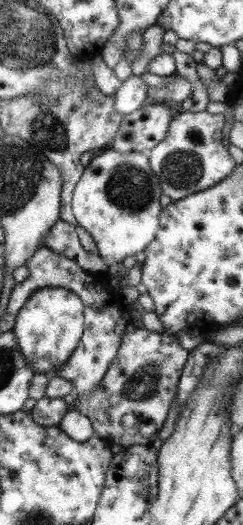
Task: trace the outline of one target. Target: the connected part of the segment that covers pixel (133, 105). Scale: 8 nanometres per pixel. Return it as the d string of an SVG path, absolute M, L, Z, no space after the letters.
M131 74L112 95L114 108L122 116L133 113L146 103L148 88L138 75Z

